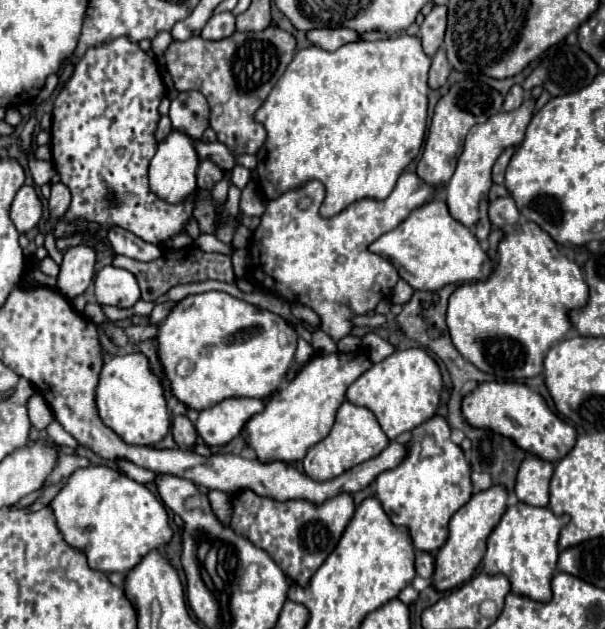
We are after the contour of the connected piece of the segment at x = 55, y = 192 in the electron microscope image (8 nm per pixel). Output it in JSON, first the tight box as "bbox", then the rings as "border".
{"bbox":[49,182,71,220],"border":[[[61,182],[51,186],[51,196],[49,196],[49,216],[51,220],[59,220],[65,216],[65,212],[69,210],[71,204],[71,192],[67,190],[67,186],[63,186]]]}

